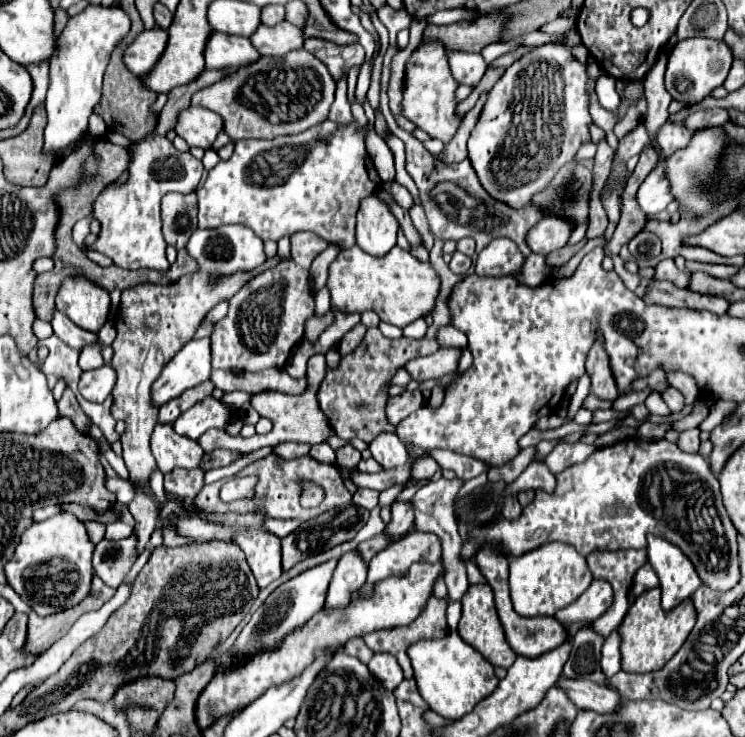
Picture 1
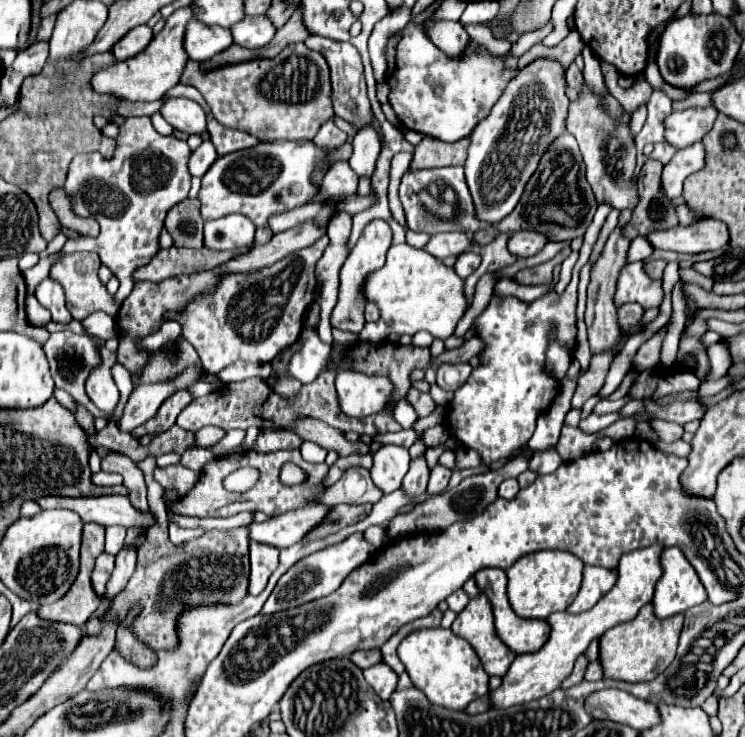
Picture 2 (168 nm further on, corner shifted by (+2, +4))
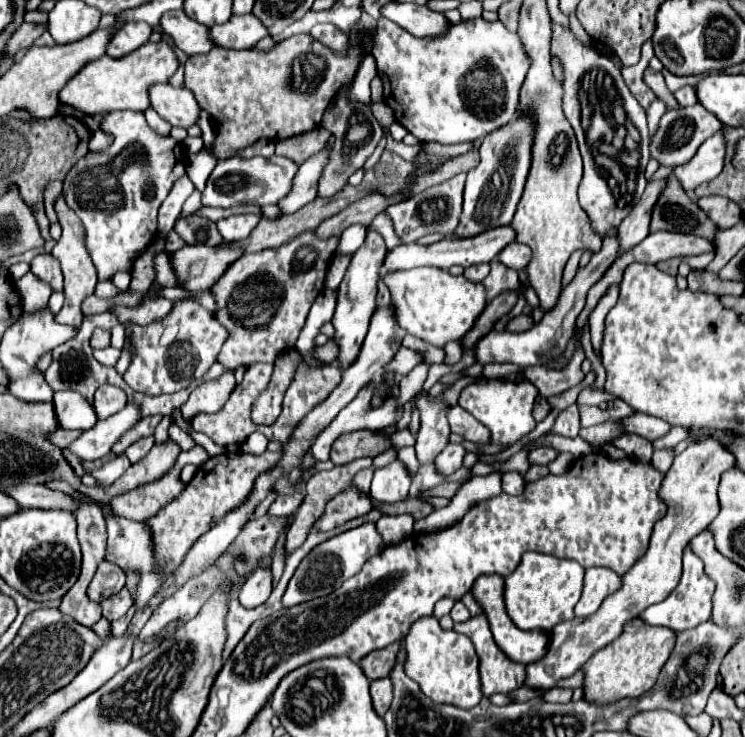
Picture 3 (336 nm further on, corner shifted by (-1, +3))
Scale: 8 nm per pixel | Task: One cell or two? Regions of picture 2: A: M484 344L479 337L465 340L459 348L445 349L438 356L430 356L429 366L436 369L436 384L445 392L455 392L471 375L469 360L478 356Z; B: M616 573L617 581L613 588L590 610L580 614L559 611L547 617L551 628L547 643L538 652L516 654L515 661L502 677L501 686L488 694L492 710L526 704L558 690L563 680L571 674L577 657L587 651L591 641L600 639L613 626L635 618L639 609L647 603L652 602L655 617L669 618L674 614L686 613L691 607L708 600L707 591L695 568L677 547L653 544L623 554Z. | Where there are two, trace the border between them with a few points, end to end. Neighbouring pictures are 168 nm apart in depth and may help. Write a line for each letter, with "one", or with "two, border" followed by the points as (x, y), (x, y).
A: two, border (467, 363), (442, 363), (435, 368)
B: two, border (663, 547), (658, 556), (661, 572), (654, 586), (652, 601)

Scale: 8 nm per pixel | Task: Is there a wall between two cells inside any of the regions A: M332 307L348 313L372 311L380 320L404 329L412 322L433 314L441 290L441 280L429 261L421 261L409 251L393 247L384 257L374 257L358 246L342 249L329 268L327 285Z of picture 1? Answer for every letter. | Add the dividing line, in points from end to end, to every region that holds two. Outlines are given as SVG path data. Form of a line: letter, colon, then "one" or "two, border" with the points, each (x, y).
A: one

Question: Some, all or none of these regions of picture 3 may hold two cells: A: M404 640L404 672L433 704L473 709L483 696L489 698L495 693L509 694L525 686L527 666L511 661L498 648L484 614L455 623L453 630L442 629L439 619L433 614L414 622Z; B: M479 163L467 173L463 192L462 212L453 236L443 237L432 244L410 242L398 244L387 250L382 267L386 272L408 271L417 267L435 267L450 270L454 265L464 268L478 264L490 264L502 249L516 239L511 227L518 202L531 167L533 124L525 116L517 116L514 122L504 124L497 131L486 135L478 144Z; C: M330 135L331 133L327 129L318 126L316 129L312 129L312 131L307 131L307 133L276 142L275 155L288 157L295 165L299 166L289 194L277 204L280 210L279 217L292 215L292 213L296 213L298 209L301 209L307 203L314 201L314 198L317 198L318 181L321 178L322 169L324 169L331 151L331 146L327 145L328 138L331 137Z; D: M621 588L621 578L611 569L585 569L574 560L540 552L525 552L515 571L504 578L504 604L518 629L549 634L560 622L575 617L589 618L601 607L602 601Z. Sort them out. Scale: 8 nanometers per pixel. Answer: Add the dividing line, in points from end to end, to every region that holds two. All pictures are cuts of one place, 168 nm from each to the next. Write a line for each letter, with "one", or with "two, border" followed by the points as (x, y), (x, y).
A: two, border (452, 630), (464, 634), (473, 644), (478, 658), (480, 689), (483, 695)
B: two, border (510, 226), (495, 226), (483, 230), (474, 236), (452, 236)
C: two, border (327, 146), (311, 155), (299, 166)
D: two, border (585, 569), (579, 599), (573, 607), (575, 616)

